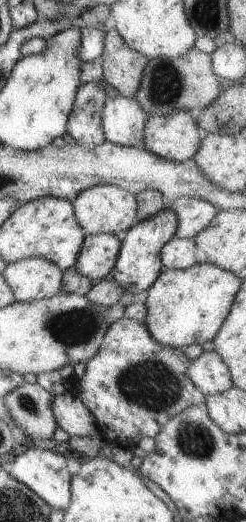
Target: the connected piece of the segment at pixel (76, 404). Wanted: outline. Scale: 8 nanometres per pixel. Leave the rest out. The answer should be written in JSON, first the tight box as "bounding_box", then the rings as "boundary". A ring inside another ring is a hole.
{"bounding_box":[51,391,100,438],"boundary":[[[66,391],[52,399],[51,406],[58,427],[62,428],[69,438],[99,434],[100,430],[88,407],[78,398]]]}

